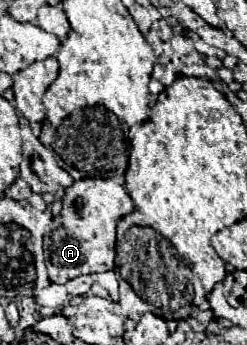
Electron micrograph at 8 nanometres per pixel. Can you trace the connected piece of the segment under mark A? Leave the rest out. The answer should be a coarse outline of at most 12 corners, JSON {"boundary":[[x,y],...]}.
{"boundary":[[75,180],[45,240],[49,280],[111,270],[133,212],[113,180]]}

